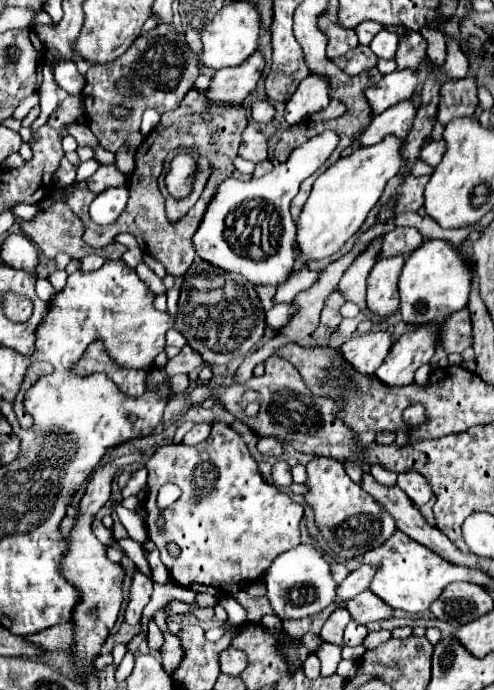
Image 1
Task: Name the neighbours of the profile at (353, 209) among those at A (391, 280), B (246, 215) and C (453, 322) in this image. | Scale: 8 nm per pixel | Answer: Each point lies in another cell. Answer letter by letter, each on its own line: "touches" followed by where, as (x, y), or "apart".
A: apart
B: touches (297, 247)
C: apart

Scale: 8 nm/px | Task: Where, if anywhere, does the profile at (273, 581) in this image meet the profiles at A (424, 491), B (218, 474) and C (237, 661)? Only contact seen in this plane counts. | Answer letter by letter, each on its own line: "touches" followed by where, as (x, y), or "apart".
A: apart
B: touches (278, 555)
C: apart

